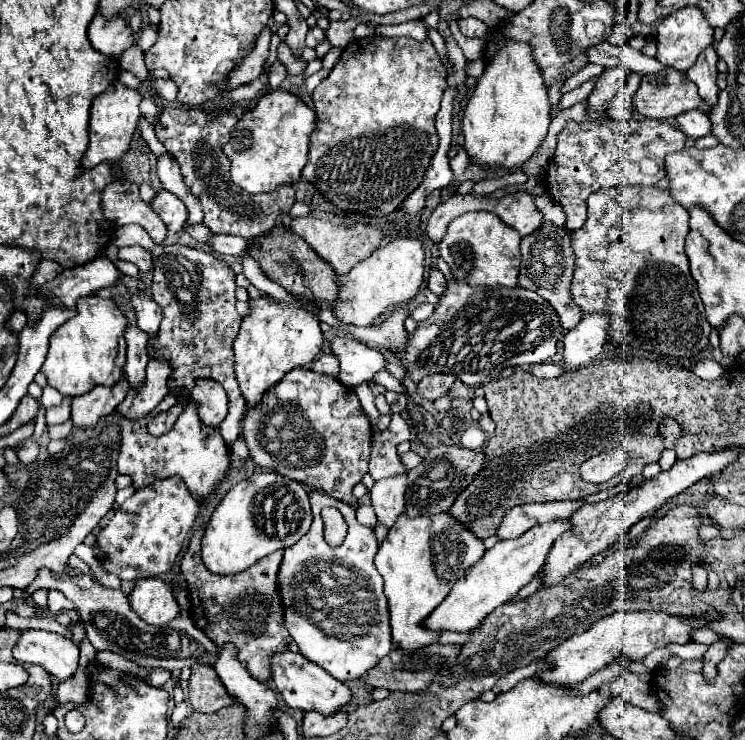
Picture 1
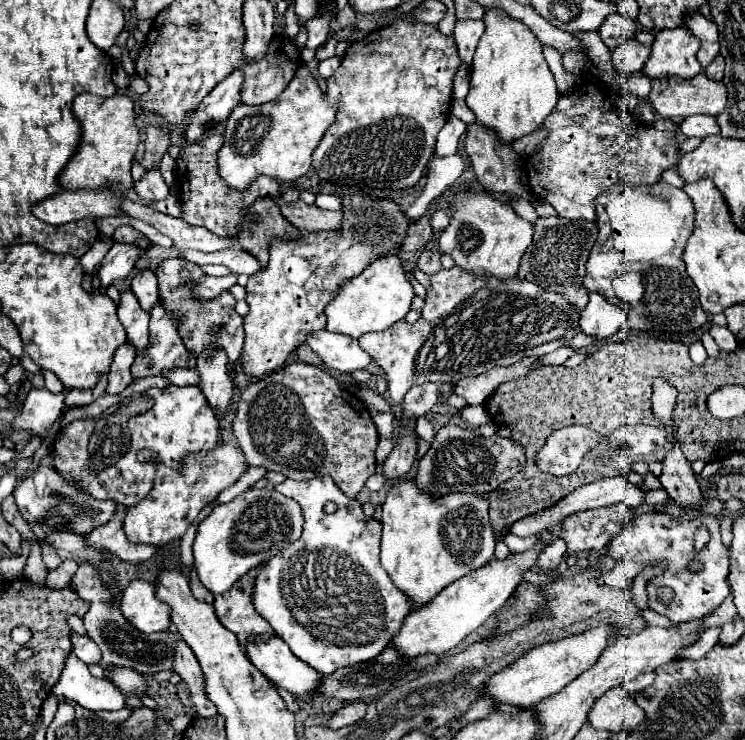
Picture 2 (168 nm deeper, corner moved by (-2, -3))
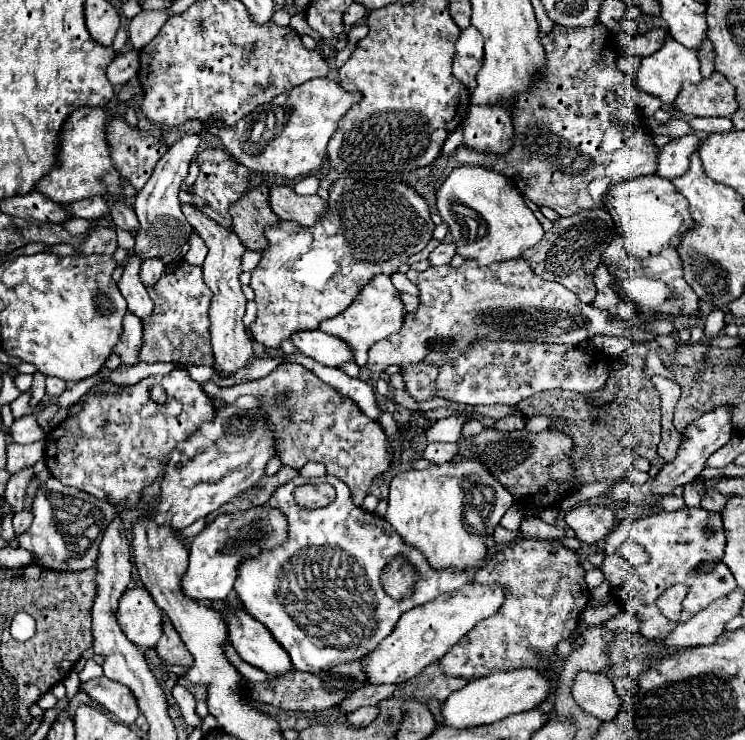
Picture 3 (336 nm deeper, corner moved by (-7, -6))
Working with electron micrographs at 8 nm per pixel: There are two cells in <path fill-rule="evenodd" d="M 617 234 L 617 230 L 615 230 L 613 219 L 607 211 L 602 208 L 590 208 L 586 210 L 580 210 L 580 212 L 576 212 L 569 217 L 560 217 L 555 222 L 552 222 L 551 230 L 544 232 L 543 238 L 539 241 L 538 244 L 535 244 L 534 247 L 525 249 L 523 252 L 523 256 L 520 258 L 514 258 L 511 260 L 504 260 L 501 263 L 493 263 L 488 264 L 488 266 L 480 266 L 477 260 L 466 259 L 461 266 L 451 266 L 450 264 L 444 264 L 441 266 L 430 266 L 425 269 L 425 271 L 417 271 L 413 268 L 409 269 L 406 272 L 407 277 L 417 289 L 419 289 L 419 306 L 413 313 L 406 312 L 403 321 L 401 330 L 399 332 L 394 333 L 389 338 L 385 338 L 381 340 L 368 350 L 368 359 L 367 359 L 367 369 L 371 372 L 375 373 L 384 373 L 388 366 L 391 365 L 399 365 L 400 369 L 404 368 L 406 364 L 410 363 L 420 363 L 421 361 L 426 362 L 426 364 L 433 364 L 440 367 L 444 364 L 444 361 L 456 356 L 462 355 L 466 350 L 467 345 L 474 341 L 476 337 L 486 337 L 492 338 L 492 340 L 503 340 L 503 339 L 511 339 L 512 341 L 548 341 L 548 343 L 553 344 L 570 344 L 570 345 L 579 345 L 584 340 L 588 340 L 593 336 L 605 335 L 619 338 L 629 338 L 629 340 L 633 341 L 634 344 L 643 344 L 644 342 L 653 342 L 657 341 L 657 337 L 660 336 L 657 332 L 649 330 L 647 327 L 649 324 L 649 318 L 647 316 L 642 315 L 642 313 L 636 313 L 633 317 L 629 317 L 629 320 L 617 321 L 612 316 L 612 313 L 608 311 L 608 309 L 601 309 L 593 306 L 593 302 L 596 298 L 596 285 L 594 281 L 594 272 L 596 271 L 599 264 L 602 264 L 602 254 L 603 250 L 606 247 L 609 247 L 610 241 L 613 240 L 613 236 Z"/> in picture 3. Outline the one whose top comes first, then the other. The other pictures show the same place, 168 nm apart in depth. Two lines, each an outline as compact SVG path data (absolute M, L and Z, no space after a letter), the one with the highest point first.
M602 208L580 210L569 217L560 217L552 222L551 230L534 247L525 249L523 257L535 273L543 280L557 282L573 292L584 304L591 304L596 298L594 272L602 264L602 254L617 234L613 219Z
M523 256L511 260L504 260L501 263L488 264L488 266L480 266L477 260L466 259L465 262L463 262L461 266L457 266L457 268L455 266L451 266L450 264L444 264L437 267L430 266L427 267L424 272L419 272L411 268L408 270L408 272L406 272L406 275L409 280L411 280L411 282L417 286L417 289L419 289L419 306L417 306L415 312L411 314L409 312L405 313L401 330L399 330L399 332L394 333L392 336L389 336L389 338L385 338L384 340L373 344L373 346L369 348L366 367L374 374L384 373L388 366L391 365L399 365L400 369L402 369L406 366L406 364L420 363L421 361L426 362L426 364L433 364L437 365L437 367L440 367L442 364L444 364L444 361L447 361L452 357L462 355L462 353L464 353L466 350L467 345L474 341L476 337L492 338L492 340L511 339L512 341L548 341L548 343L553 344L579 345L581 342L584 342L584 340L588 340L588 338L596 336L596 334L604 334L605 336L611 337L618 336L619 338L629 338L629 340L633 341L634 345L643 344L644 342L647 343L657 341L657 337L660 336L657 332L649 330L647 327L647 324L650 322L649 318L642 315L642 313L634 314L633 317L629 317L629 320L617 321L617 319L612 316L612 313L610 313L608 309L597 308L593 306L593 303L584 304L573 292L571 292L571 290L565 288L565 286L562 284L549 280L543 280L543 278L537 276L535 273L533 273L531 265L529 265L529 262Z

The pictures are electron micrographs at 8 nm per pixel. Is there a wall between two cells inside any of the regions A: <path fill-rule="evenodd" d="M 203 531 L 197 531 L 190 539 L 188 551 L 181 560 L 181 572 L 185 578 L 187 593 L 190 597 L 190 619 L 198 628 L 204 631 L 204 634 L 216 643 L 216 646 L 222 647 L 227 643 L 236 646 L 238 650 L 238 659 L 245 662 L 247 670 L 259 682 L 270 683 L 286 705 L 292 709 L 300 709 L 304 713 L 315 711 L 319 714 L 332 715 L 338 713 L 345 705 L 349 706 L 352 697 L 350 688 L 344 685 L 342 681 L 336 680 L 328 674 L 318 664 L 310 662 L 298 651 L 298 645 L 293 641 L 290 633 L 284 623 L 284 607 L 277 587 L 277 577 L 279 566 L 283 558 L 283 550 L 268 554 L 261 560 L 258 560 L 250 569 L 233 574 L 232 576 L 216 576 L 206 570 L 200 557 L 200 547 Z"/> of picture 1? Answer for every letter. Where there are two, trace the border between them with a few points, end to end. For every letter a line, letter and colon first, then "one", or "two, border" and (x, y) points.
A: two, border (298, 653), (288, 650), (286, 652), (277, 652), (270, 659), (270, 682)

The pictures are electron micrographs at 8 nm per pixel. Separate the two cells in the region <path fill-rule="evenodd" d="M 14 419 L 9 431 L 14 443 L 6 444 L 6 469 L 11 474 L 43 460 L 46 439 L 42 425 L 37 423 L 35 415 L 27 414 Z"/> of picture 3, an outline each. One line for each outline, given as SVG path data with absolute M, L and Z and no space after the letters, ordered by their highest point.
M33 414L14 418L13 426L10 427L11 438L16 444L31 444L32 442L44 441L46 434L42 425L37 422L37 417Z
M45 441L32 442L31 444L6 444L7 467L9 473L21 471L23 468L34 466L45 456Z

